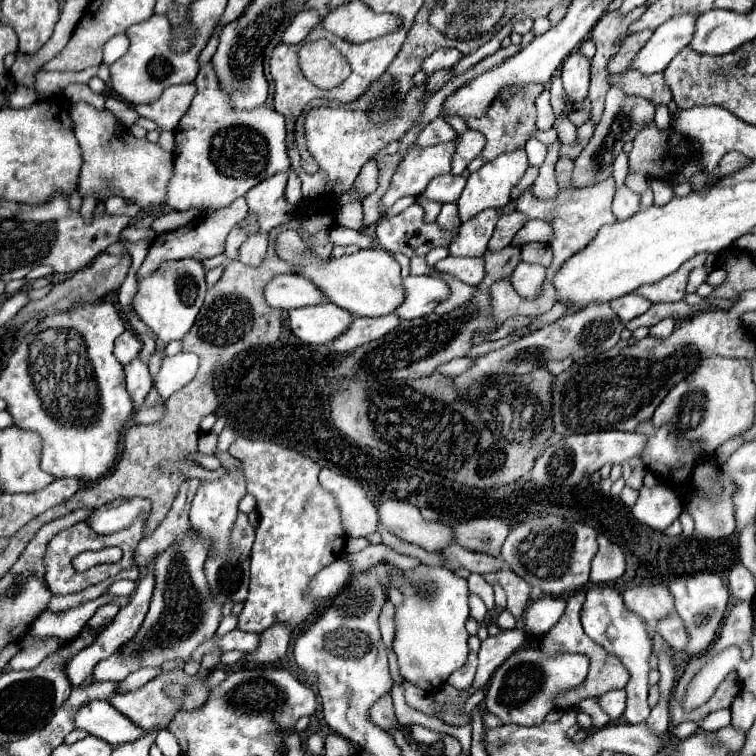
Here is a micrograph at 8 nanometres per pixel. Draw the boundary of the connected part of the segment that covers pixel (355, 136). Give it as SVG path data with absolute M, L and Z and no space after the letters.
M416 84L408 96L402 116L384 122L384 124L370 124L368 116L364 112L352 112L344 108L312 108L306 114L304 122L304 136L306 136L306 148L312 154L312 158L318 162L318 166L328 174L328 186L326 192L332 192L334 196L340 196L350 190L354 180L360 174L360 168L374 156L378 150L382 150L392 140L402 140L404 134L420 124L422 110L424 110L424 94L426 86Z

